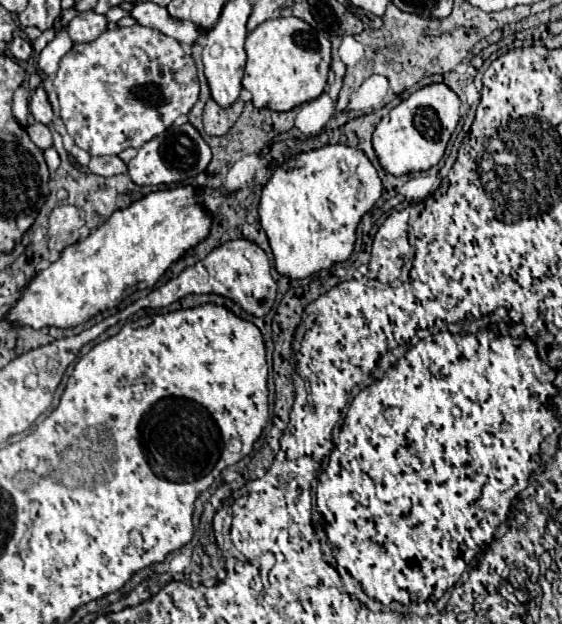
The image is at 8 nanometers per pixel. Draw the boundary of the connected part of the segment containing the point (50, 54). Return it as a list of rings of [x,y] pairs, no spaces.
[[[63,27],[53,41],[49,41],[45,45],[45,49],[41,51],[39,55],[39,67],[41,71],[45,71],[47,75],[55,75],[57,73],[57,65],[59,65],[59,59],[73,47],[73,41],[67,33],[67,27]]]

